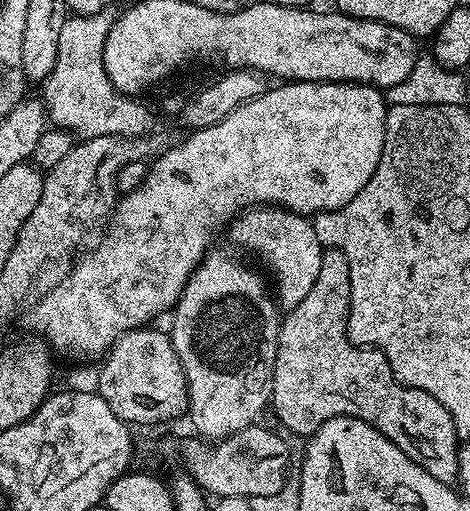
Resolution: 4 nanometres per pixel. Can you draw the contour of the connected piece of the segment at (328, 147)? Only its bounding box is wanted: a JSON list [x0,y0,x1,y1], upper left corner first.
[23,81,389,362]

